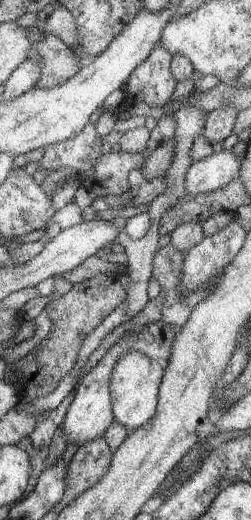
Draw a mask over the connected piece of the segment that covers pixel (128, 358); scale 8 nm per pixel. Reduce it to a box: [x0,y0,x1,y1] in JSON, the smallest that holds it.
[111,350,163,430]

